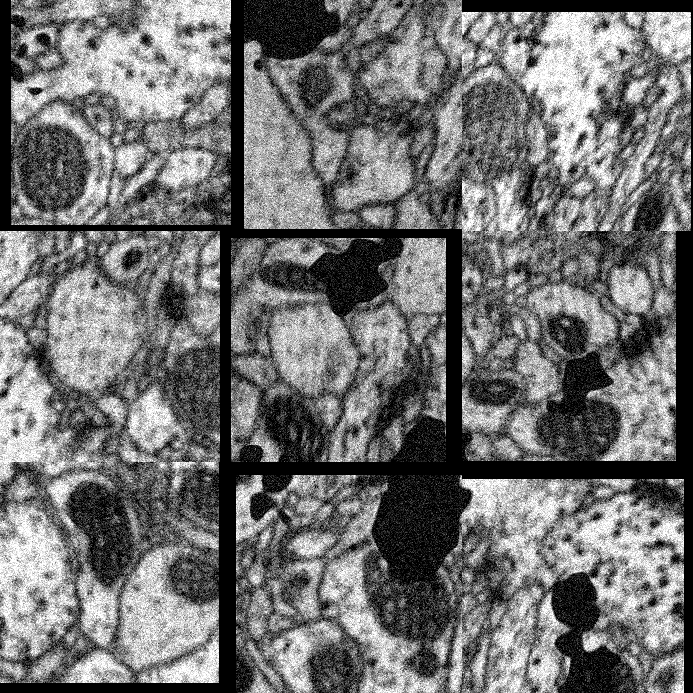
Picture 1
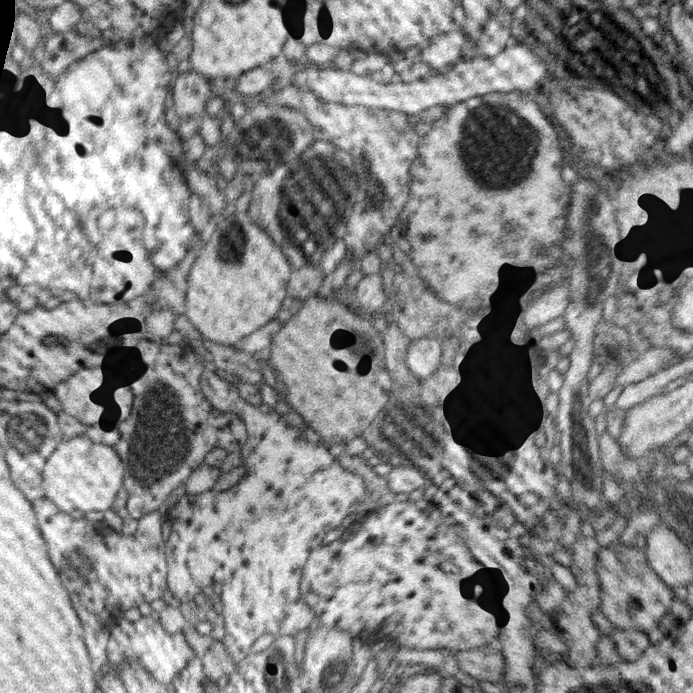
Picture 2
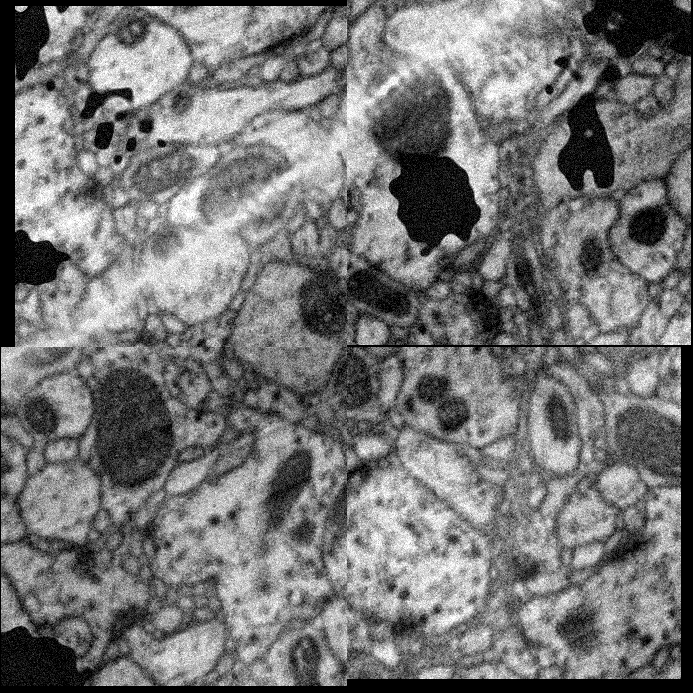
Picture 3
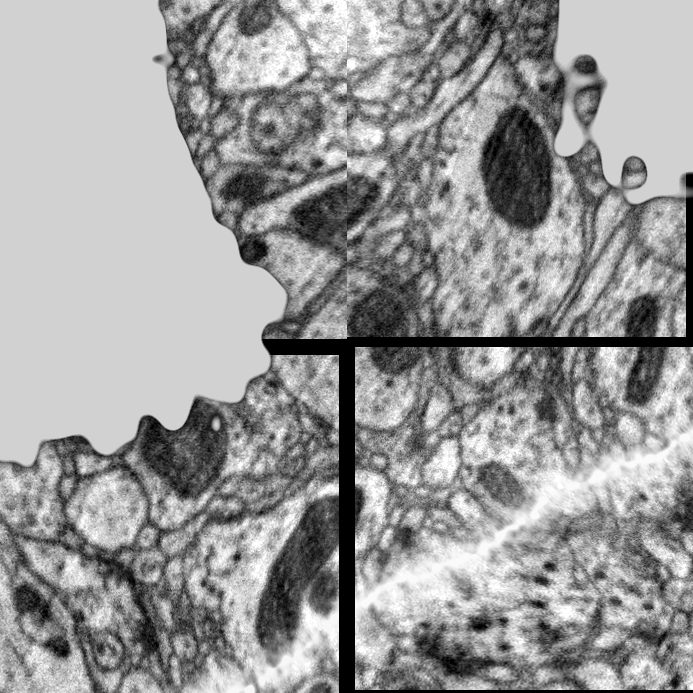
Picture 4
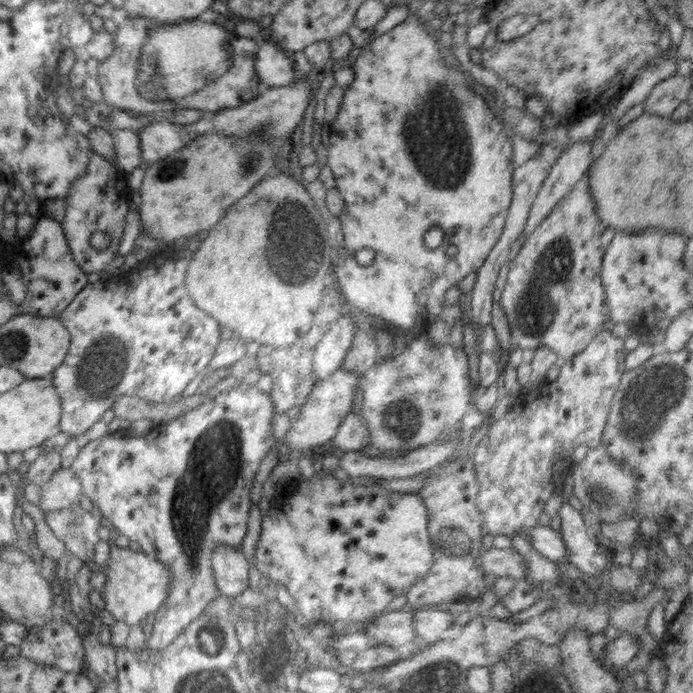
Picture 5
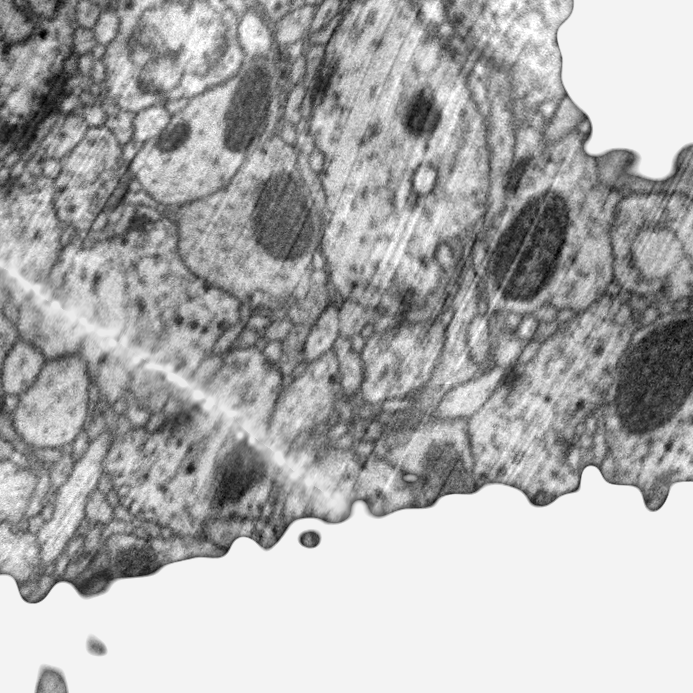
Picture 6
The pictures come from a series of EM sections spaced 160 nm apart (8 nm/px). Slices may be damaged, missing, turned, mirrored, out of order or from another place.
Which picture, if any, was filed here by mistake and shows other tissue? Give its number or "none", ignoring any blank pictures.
none

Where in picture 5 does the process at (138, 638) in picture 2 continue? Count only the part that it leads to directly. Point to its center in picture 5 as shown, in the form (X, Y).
(136, 584)

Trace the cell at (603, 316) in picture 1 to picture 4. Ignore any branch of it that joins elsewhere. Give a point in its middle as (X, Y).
(684, 595)

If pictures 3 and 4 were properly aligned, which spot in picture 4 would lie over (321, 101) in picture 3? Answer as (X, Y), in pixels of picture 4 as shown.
(424, 127)

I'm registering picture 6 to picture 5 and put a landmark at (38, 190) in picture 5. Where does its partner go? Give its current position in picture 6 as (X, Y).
(31, 157)

